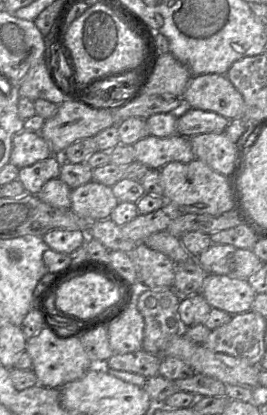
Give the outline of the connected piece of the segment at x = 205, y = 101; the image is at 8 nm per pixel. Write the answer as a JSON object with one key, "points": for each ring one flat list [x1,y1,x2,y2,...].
{"points":[[227,75,193,76,182,96,184,107,216,112,229,120,245,113,242,94]]}

